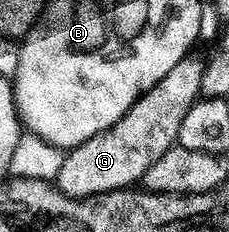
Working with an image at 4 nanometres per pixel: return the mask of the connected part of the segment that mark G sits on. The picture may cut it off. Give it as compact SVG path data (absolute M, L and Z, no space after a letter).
M185 56L169 73L159 78L151 90L141 93L127 114L119 118L119 122L95 134L95 138L87 138L87 142L68 149L63 166L59 166L59 174L55 178L57 191L70 200L86 200L89 196L136 185L136 180L137 183L144 181L151 165L178 143L180 122L189 107L201 96L203 64L195 56Z

